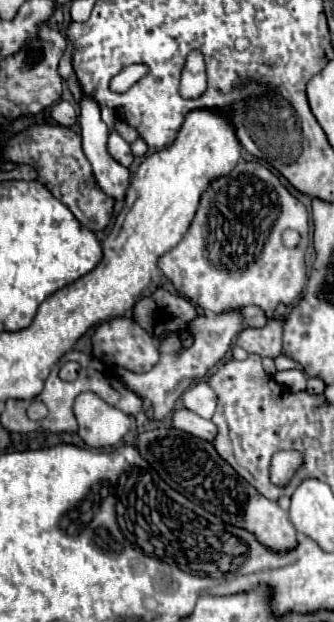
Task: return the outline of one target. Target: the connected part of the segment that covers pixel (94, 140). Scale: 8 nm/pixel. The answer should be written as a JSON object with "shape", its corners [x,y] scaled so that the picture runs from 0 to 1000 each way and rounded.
{"shape":[[[251,158],[240,167],[240,209],[246,209],[246,235],[251,248],[281,270],[281,286],[293,299],[329,318],[365,325],[377,318],[377,305],[389,299],[389,277],[365,264],[353,264],[317,241],[317,225],[329,206],[299,190],[299,174],[275,158]]]}

